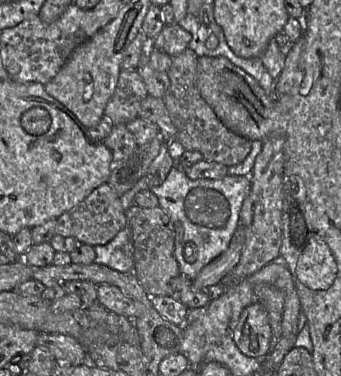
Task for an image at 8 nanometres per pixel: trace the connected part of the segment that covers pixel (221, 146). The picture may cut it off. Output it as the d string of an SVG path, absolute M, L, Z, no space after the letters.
M186 48L172 57L167 71L170 85L162 99L177 130L175 141L179 149L198 151L204 160L231 167L244 161L251 151L252 141L229 130L202 98L196 83L197 59L196 53Z

